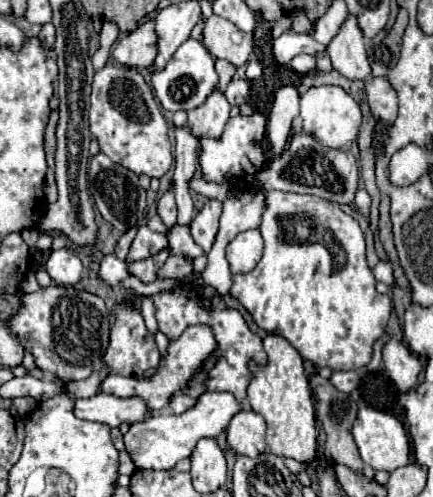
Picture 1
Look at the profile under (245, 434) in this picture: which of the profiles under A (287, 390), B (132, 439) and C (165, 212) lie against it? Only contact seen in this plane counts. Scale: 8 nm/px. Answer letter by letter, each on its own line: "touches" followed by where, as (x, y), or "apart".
A: touches (265, 424)
B: touches (232, 417)
C: apart

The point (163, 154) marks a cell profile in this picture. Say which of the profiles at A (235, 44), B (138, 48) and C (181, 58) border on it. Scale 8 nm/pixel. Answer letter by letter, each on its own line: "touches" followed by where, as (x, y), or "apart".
A: apart
B: touches (125, 65)
C: touches (155, 99)

